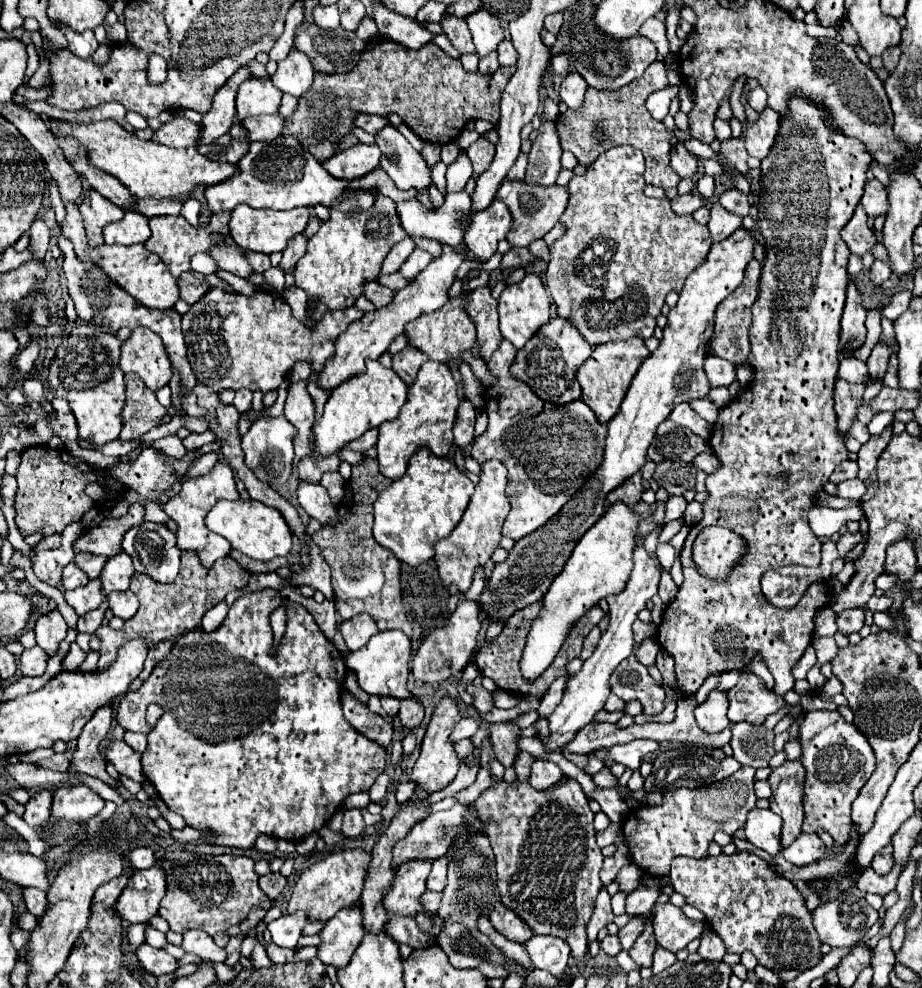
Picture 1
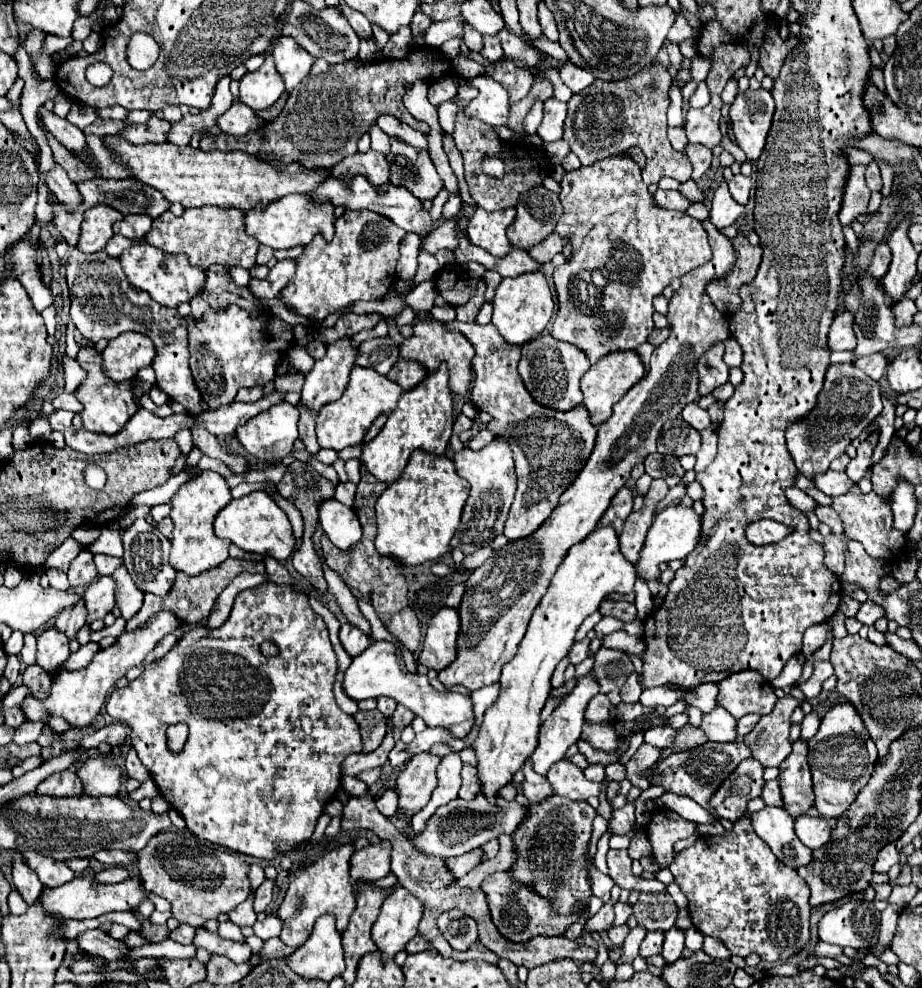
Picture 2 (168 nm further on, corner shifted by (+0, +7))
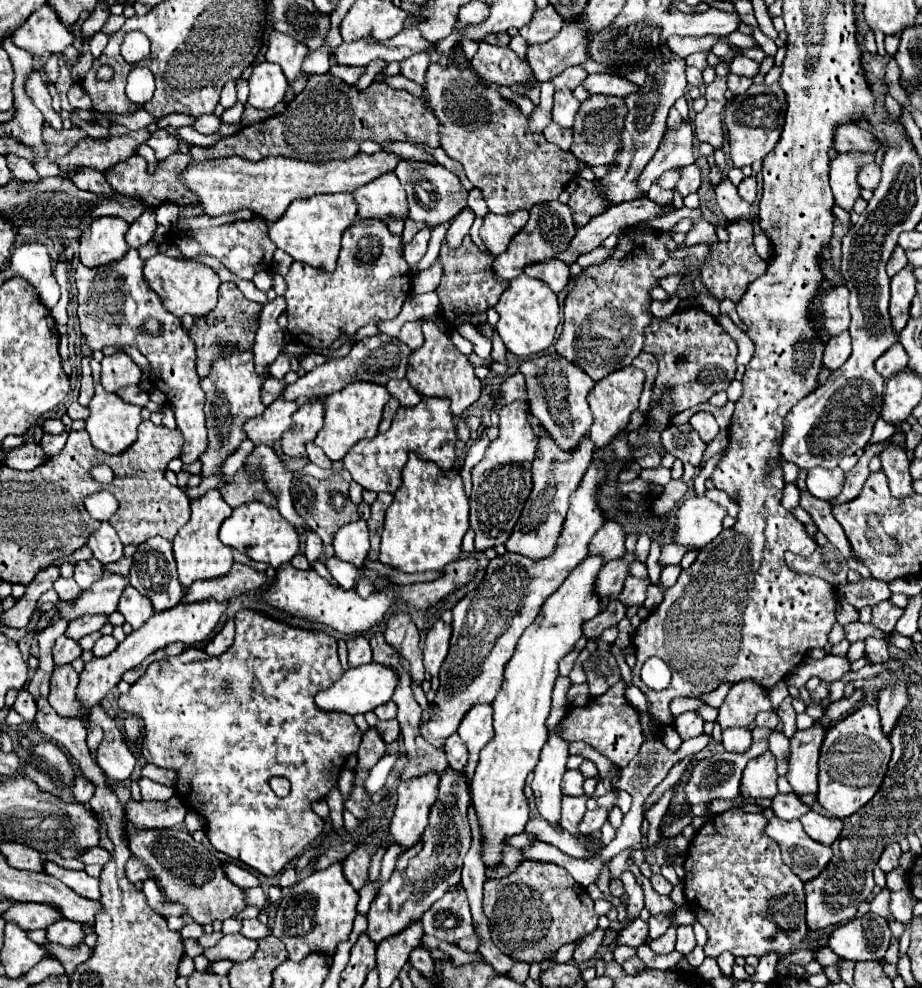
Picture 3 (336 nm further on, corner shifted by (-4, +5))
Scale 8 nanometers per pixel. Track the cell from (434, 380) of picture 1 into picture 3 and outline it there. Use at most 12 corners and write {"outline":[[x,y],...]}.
{"outline":[[450,401],[400,407],[392,427],[356,443],[352,479],[394,493],[408,453],[452,469]]}

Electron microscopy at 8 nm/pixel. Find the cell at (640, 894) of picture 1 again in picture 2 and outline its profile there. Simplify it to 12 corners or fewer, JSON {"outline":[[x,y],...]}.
{"outline":[[616,903],[612,925],[624,925],[632,915],[632,907]]}

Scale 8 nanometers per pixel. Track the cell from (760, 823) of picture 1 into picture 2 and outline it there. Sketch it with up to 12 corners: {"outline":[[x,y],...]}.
{"outline":[[780,807],[750,815],[756,835],[790,869],[812,861]]}

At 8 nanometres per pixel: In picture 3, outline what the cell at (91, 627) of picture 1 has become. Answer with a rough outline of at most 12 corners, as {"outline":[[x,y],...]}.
{"outline":[[82,615],[72,621],[66,635],[82,639],[100,631],[108,623],[108,615]]}

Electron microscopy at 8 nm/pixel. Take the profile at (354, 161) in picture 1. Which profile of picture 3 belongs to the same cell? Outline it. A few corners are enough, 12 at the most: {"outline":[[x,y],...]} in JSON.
{"outline":[[394,171],[354,191],[364,221],[408,213]]}

